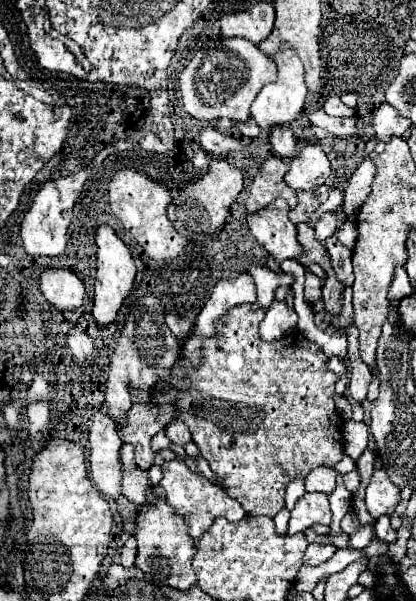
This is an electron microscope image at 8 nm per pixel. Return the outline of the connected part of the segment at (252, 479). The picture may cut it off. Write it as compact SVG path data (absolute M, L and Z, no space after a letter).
M239 305L231 309L225 317L217 321L217 333L205 339L201 347L201 363L193 369L189 361L181 355L185 339L193 333L189 331L179 345L179 355L169 371L169 387L161 397L159 405L153 405L149 393L133 389L133 405L125 417L125 423L117 425L123 443L135 447L135 463L139 469L149 469L153 465L151 439L159 431L165 431L175 415L181 415L191 431L194 444L199 447L201 456L207 460L211 471L227 487L229 497L233 497L247 515L267 515L273 517L285 507L285 487L297 475L309 475L317 467L333 467L343 459L341 445L341 419L333 405L335 383L339 377L327 369L327 355L319 345L295 333L293 339L279 339L267 343L259 337L259 323L265 317L265 309L259 305Z

